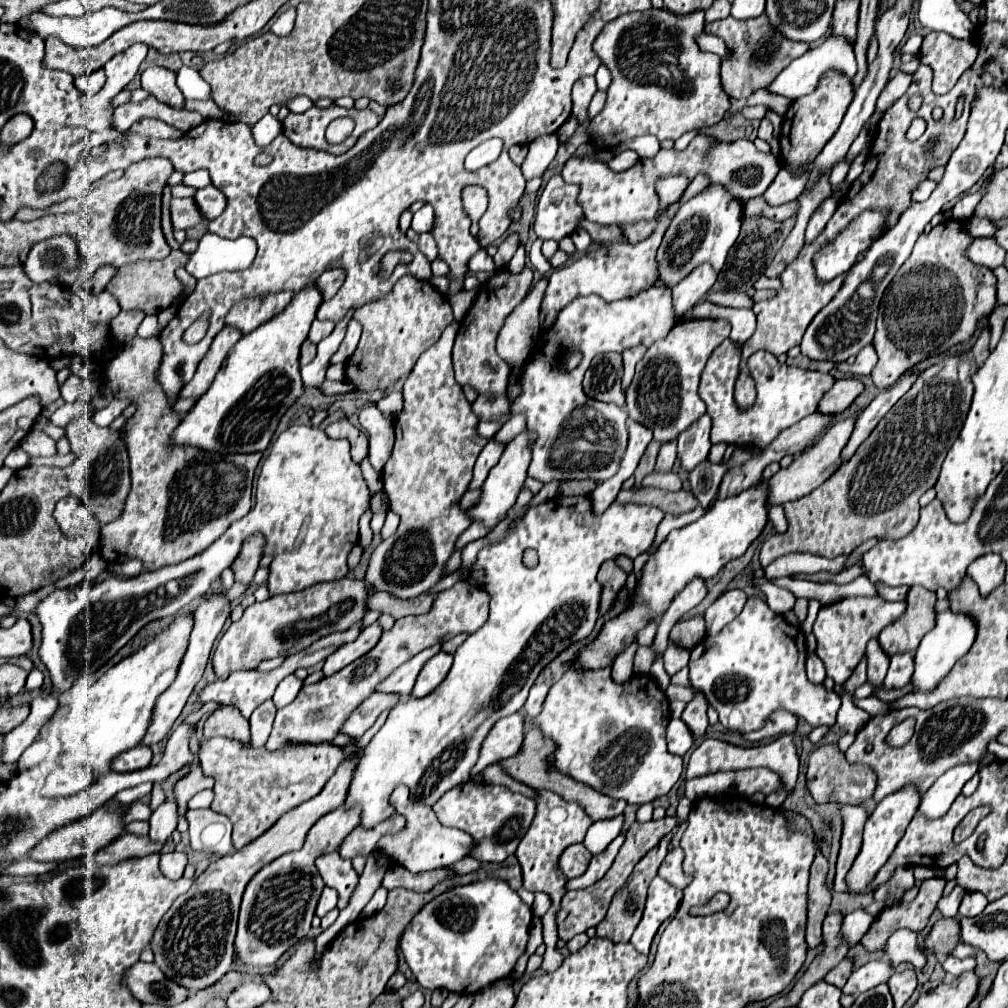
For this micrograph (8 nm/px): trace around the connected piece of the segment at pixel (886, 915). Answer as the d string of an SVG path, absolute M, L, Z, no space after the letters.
M941 878L925 880L919 886L919 894L913 902L897 902L881 910L875 922L871 924L869 932L863 936L861 944L867 950L877 950L877 948L885 948L887 938L899 928L909 928L913 932L919 932L927 924L931 912L935 910L937 900L943 896L943 888L945 888L945 880Z

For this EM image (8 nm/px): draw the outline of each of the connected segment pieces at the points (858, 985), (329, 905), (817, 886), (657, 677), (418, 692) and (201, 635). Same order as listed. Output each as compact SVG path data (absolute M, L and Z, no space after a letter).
M875 960L869 962L857 970L853 970L853 974L849 976L847 984L843 986L843 994L861 994L869 988L875 988L877 984L885 982L891 976L891 966L887 960Z
M323 888L323 894L321 894L321 900L317 904L317 916L323 918L327 912L331 912L333 908L337 906L337 890L333 888Z
M819 850L813 864L811 864L811 878L809 878L809 894L807 894L807 944L809 948L815 948L821 944L821 924L827 914L829 902L831 902L831 892L825 886L825 874L827 874L827 858Z
M658 656L655 659L650 670L650 675L651 678L659 684L659 688L661 688L661 690L667 690L667 686L669 686L669 682L671 682L671 678L669 678L669 674L665 672L662 656Z
M441 650L439 654L435 654L421 670L411 696L421 698L421 696L427 696L429 692L433 692L433 688L437 688L437 684L441 684L441 680L445 678L445 672L451 668L451 664L453 664L453 656L449 652Z
M209 598L209 600L203 600L199 604L199 608L195 610L195 624L193 624L193 630L191 630L191 636L189 636L189 646L187 646L187 652L179 664L179 670L177 670L177 676L173 680L173 684L157 698L155 702L155 708L153 708L153 714L151 714L151 720L149 720L149 726L147 726L147 732L141 740L141 746L149 746L149 744L157 744L161 742L163 738L169 736L175 720L179 718L187 698L191 696L195 684L201 680L203 676L203 670L207 666L207 660L209 660L209 654L211 654L211 648L213 648L213 642L215 638L219 636L227 616L229 616L231 608L229 608L229 600L225 598Z

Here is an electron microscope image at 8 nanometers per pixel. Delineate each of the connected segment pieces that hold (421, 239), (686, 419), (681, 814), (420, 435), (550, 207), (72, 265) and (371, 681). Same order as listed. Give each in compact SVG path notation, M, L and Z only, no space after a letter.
M409 230L409 232L407 232L407 238L409 238L409 240L417 240L419 250L427 256L429 262L433 262L433 260L437 258L437 246L435 246L431 234L417 234L417 232Z
M681 320L667 338L653 344L637 364L635 378L627 388L627 414L653 432L653 440L665 444L675 440L683 430L705 414L705 402L697 394L699 376L711 352L729 336L727 320Z
M686 796L681 797L676 811L677 826L675 826L665 838L661 838L661 842L659 842L653 850L649 850L649 852L639 860L639 864L635 866L635 870L633 870L633 874L629 876L629 880L625 882L625 886L613 896L613 902L611 902L611 906L609 906L609 912L607 912L605 920L601 920L601 924L597 926L597 936L609 938L611 942L617 942L617 944L619 944L619 942L621 942L621 944L629 942L633 930L637 928L637 924L639 924L639 920L641 920L643 908L645 908L647 886L649 886L649 882L657 876L657 870L659 870L659 866L661 866L661 862L663 862L665 854L667 854L667 848L669 848L669 844L671 844L671 838L675 836L675 832L677 832L677 828L680 827L681 823L687 820L692 804Z
M453 320L439 342L431 346L427 352L419 356L409 378L403 386L403 412L395 422L395 448L391 458L383 468L383 484L389 494L389 506L393 512L401 516L401 524L393 536L383 540L371 554L369 568L365 580L369 584L377 584L377 590L391 592L399 598L411 598L419 594L427 594L435 584L445 578L445 564L455 552L455 544L459 536L469 528L471 520L461 512L459 500L467 490L467 484L473 474L473 464L487 444L485 438L477 436L477 416L471 412L471 404L465 400L461 386L455 382L453 364L451 364L451 348L457 336L459 322Z
M553 176L537 204L535 234L541 240L561 240L573 234L585 218L583 208L577 202L579 184L567 184L561 176Z
M61 234L35 242L23 270L35 284L57 282L59 274L77 270L79 262L81 256L77 250L77 240L69 234Z
M457 582L455 586L443 590L435 596L435 602L429 612L419 614L419 616L399 618L391 630L383 632L377 646L371 648L365 656L361 656L357 662L345 666L343 670L335 672L333 676L325 676L317 684L303 686L291 704L277 710L273 732L271 732L265 748L277 750L287 740L309 742L309 744L333 740L341 732L347 718L361 706L361 702L367 700L377 690L377 686L389 674L393 674L401 664L411 660L421 650L425 650L437 642L445 642L447 634L449 634L449 638L453 638L461 632L473 634L477 628L481 628L489 614L489 598L491 596L485 588L479 588L469 582Z

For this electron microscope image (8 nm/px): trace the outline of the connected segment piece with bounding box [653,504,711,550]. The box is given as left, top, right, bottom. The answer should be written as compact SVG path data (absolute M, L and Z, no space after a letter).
M711 504L707 506L707 508L703 508L703 506L697 506L695 510L691 510L691 512L685 512L685 514L681 514L681 516L665 516L663 520L661 520L661 524L659 524L659 528L657 528L657 536L655 536L655 542L653 542L653 550L667 538L667 534L671 532L671 530L675 530L675 528L683 528L683 526L687 526L687 524L691 524L691 522L695 522L697 518L701 518L707 510L711 510Z

